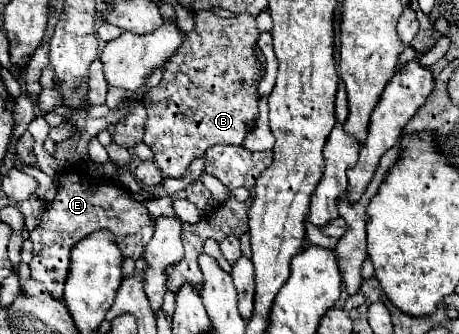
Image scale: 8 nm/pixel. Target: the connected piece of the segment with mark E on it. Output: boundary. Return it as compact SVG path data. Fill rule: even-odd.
M72 165L58 177L56 195L52 203L44 209L38 227L30 233L30 241L34 243L34 257L30 261L32 277L44 283L54 299L62 299L64 281L70 269L72 247L80 239L100 229L106 229L114 235L114 243L122 251L122 257L138 261L142 257L144 247L152 239L154 221L148 217L146 207L138 205L132 195L116 181L92 181L92 177L86 173L86 165Z

